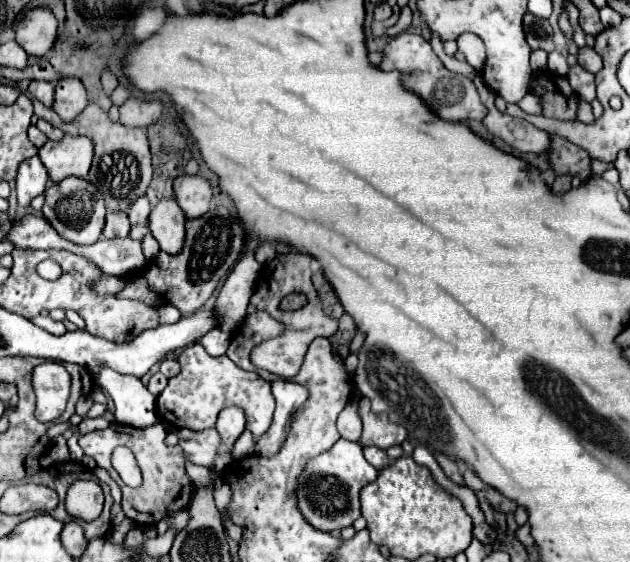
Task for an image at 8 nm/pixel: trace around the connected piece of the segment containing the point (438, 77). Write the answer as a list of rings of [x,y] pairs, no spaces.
[[[400,33],[392,41],[388,41],[388,45],[384,47],[384,59],[378,67],[382,71],[394,71],[394,69],[402,71],[404,87],[416,93],[424,101],[424,105],[442,121],[468,121],[468,119],[480,121],[488,113],[488,109],[480,101],[476,85],[472,81],[468,83],[468,79],[462,75],[450,73],[422,35]]]

